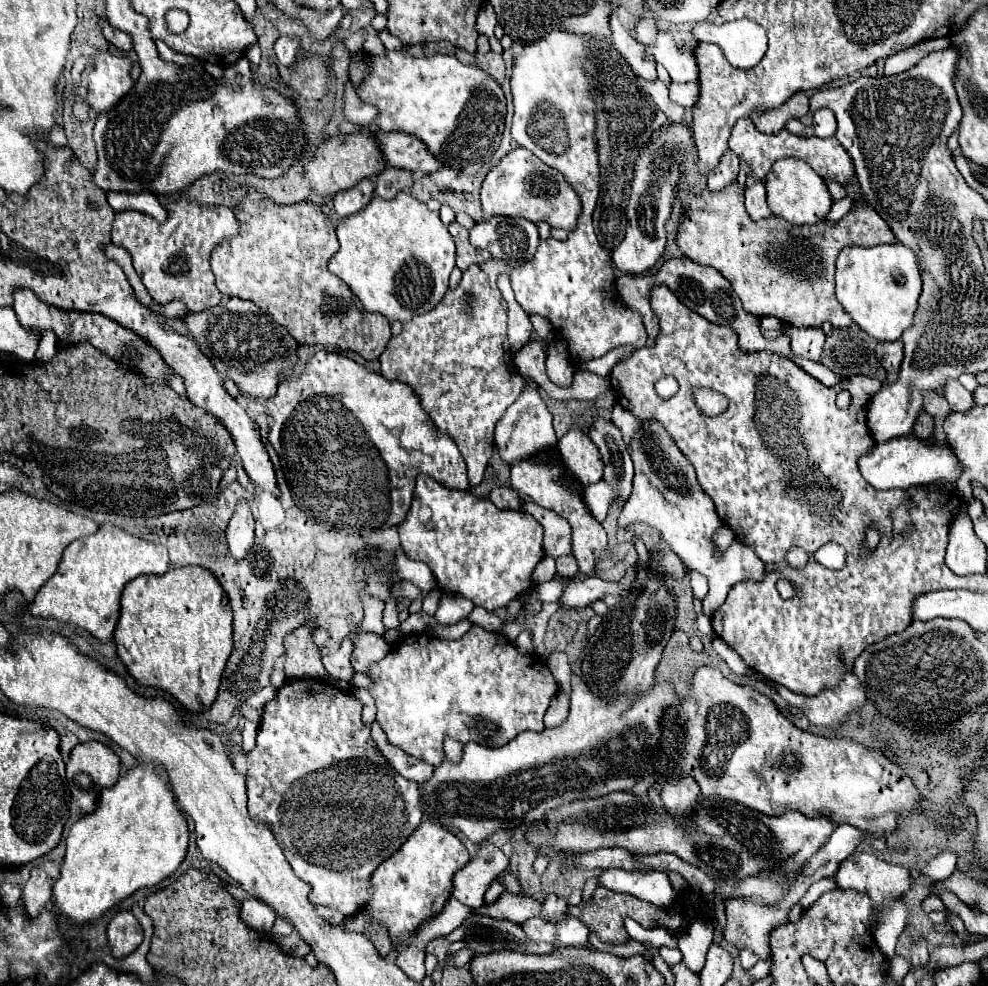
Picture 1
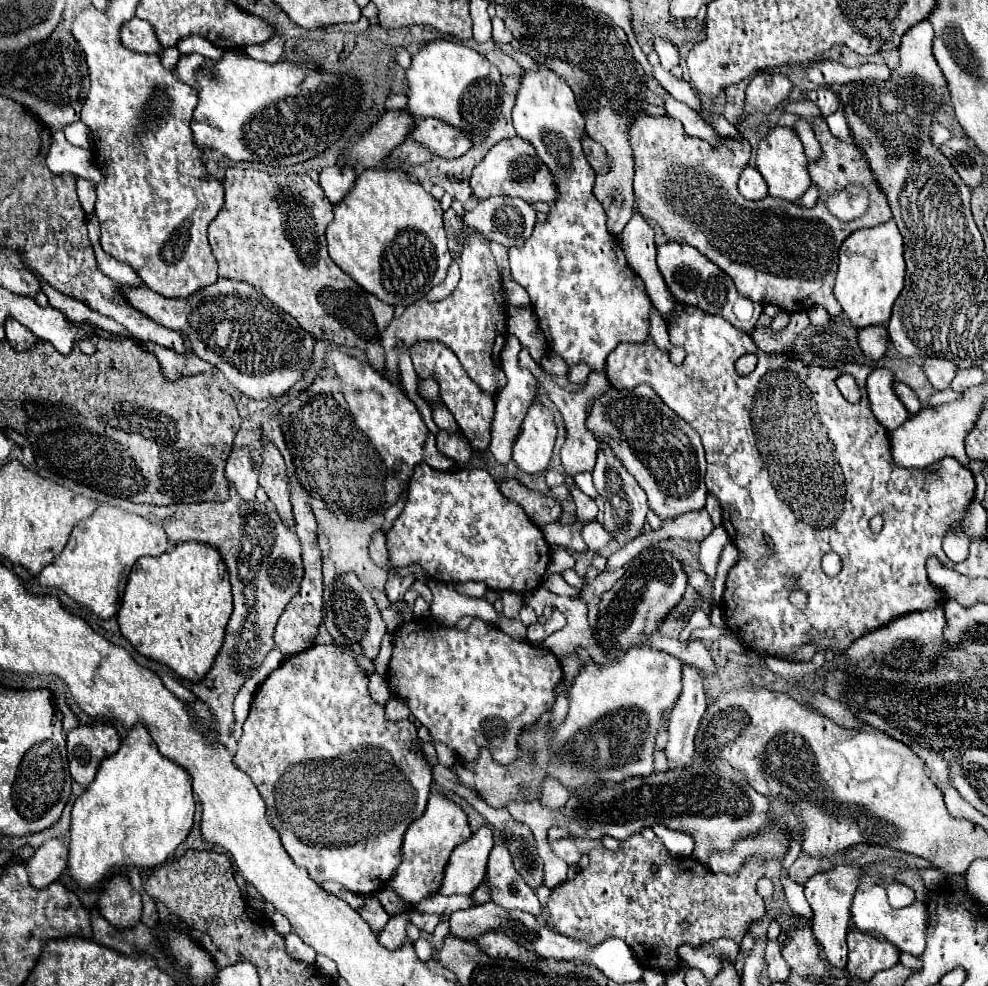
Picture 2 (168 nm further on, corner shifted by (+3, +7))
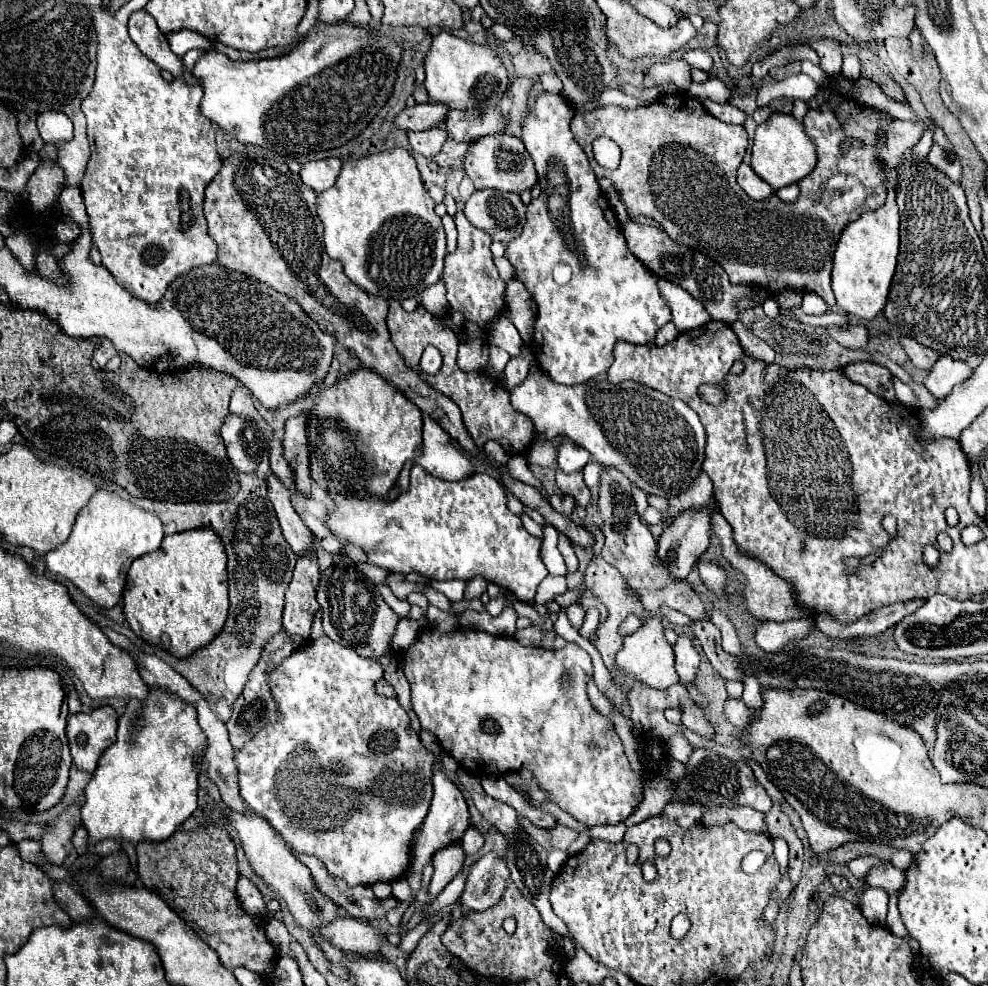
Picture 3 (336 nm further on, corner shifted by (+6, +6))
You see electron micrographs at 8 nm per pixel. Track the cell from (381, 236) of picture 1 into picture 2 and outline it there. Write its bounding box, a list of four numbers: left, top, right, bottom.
[327,169,451,305]

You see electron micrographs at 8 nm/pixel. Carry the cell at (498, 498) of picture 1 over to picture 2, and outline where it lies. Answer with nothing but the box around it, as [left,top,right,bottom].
[499,479,561,527]

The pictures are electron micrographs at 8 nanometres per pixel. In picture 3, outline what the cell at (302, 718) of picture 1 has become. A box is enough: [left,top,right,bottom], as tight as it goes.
[234,636,434,886]

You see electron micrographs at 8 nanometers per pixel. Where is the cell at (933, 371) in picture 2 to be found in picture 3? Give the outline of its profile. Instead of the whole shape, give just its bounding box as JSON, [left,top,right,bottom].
[900,336,940,372]

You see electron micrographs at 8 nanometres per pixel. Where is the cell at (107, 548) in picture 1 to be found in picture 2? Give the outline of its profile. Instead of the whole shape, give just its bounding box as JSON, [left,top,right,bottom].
[39,503,169,619]

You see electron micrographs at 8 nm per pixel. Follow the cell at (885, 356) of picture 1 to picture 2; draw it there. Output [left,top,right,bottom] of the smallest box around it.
[857,325,887,359]

